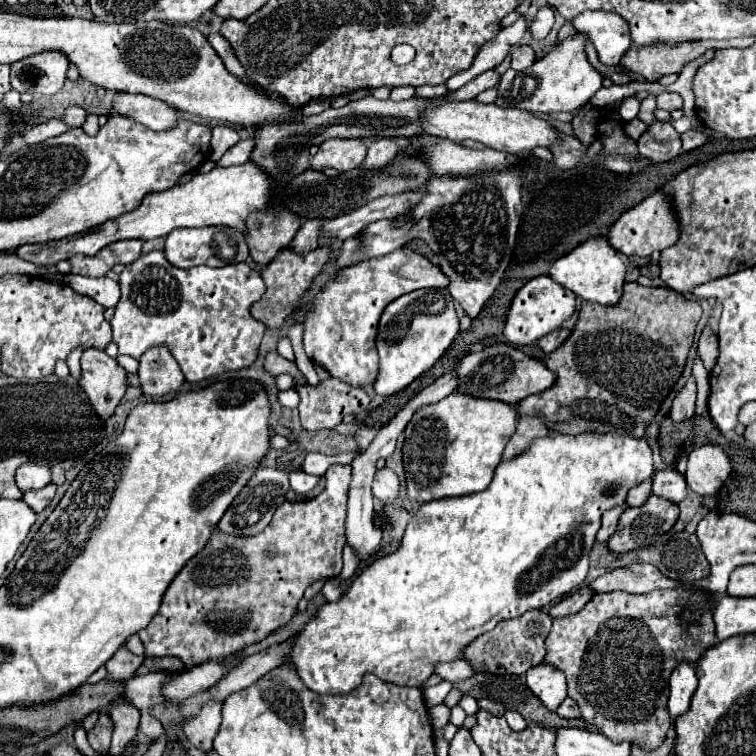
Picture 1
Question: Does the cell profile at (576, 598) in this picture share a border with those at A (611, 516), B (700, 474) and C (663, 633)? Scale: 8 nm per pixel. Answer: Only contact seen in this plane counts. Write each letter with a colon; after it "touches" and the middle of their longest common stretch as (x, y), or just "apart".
A: apart
B: apart
C: touches (577, 611)

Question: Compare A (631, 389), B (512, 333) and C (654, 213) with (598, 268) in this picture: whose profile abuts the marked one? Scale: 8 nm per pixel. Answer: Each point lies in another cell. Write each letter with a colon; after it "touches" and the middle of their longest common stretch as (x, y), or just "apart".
A: touches (608, 304)
B: touches (562, 286)
C: touches (614, 248)

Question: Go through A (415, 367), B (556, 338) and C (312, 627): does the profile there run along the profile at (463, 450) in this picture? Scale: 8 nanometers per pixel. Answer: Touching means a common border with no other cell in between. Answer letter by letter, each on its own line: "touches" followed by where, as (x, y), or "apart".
A: apart
B: apart
C: touches (466, 494)

